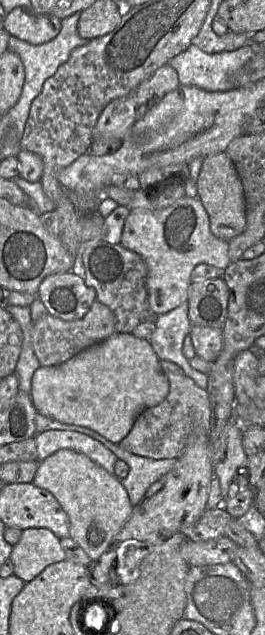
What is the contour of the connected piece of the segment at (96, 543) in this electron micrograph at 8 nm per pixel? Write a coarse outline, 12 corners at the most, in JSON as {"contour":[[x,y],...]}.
{"contour":[[61,449],[32,483],[95,563],[133,511],[121,481]]}

